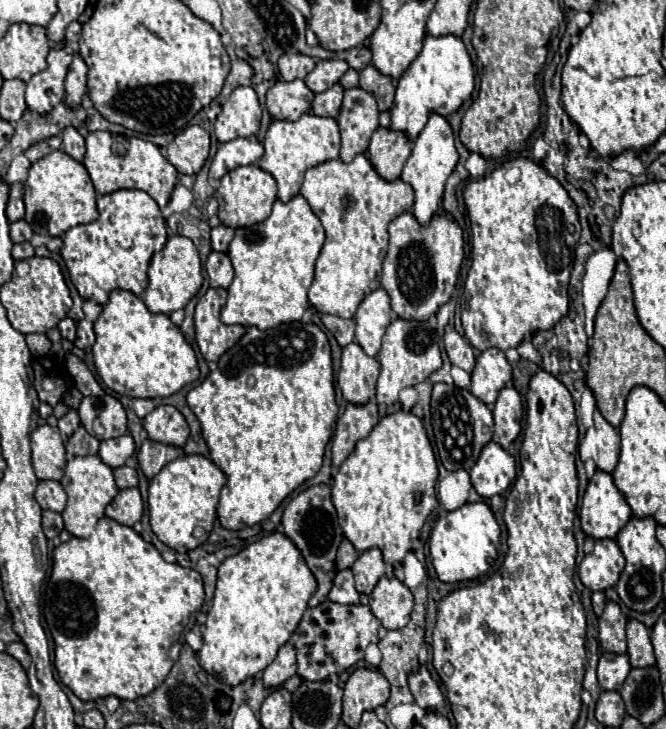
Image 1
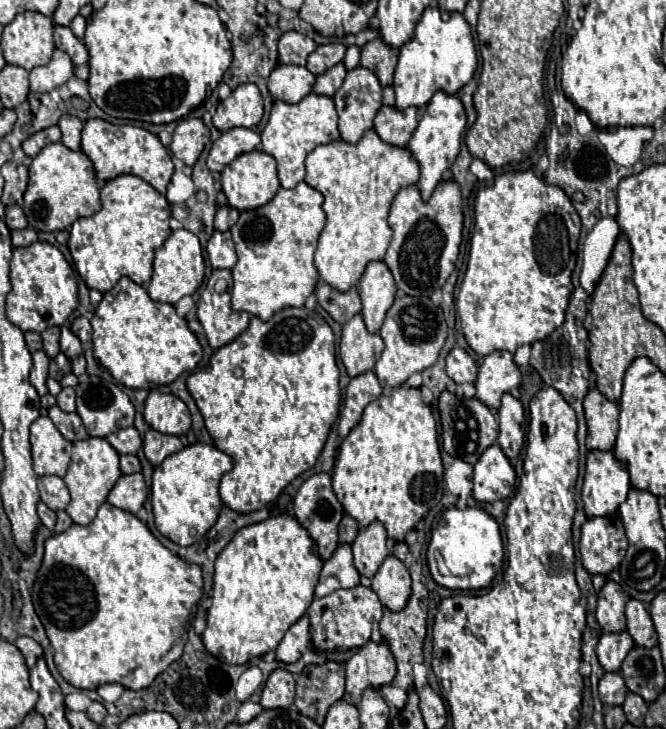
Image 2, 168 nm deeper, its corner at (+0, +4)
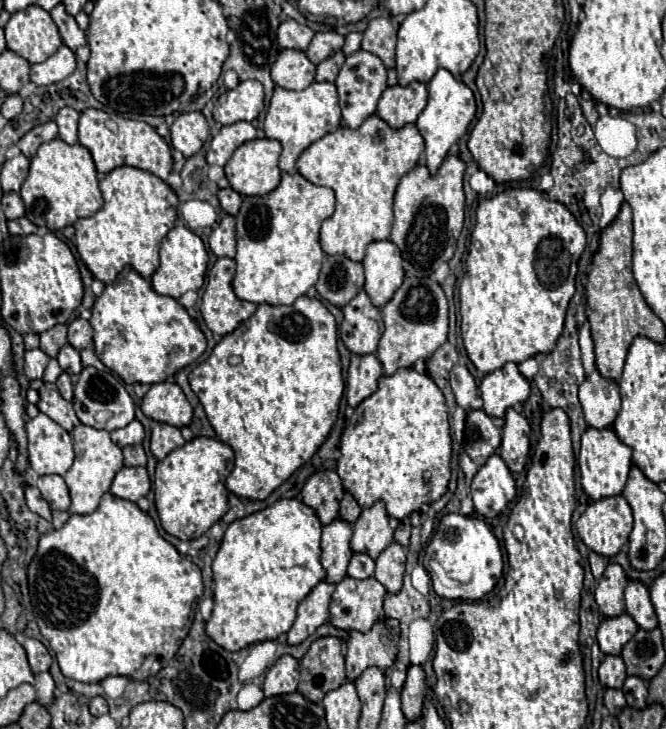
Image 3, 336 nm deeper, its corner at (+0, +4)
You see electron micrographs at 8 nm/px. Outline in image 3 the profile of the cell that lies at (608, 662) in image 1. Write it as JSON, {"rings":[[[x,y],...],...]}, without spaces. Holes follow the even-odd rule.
{"rings":[[[629,614],[605,618],[597,630],[597,642],[601,652],[611,656],[621,654],[621,648],[633,638],[633,632],[637,632],[637,628],[639,626]]]}

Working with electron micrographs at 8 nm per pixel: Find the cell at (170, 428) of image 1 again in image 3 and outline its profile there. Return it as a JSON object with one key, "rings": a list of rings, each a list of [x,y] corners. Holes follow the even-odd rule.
{"rings":[[[171,382],[153,384],[141,402],[141,410],[147,418],[171,424],[175,428],[189,426],[193,418],[193,408],[183,390]]]}

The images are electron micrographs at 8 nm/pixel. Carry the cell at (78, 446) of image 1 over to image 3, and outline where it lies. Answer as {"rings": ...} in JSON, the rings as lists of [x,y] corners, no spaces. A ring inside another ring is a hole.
{"rings":[[[45,384],[41,390],[39,390],[39,410],[43,414],[47,414],[51,420],[55,420],[61,428],[65,428],[67,432],[73,432],[73,428],[77,424],[81,424],[73,412],[73,404],[63,400],[57,386],[55,384]]]}

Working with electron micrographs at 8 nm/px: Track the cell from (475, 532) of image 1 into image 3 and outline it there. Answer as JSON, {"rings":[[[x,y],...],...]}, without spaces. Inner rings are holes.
{"rings":[[[445,514],[424,551],[423,566],[441,598],[479,600],[489,594],[503,574],[503,554],[491,528],[477,516]]]}

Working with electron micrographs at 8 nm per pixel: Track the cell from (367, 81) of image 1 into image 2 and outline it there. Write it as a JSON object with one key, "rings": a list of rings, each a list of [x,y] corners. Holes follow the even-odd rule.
{"rings":[[[375,38],[361,48],[361,66],[373,68],[381,80],[381,86],[389,86],[397,66],[397,48],[391,48],[381,38]]]}

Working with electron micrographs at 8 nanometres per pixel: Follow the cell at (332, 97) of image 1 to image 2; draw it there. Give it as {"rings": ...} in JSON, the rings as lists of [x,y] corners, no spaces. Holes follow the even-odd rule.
{"rings":[[[343,62],[335,64],[333,68],[329,68],[327,72],[319,74],[317,76],[317,82],[313,86],[313,92],[315,94],[323,94],[323,96],[333,96],[337,92],[337,88],[343,84],[343,78],[345,78],[345,66]]]}

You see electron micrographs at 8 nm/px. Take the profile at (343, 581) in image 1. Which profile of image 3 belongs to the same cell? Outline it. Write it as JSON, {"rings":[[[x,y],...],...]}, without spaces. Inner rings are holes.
{"rings":[[[335,520],[323,528],[323,538],[321,538],[321,564],[327,572],[325,582],[337,584],[347,576],[347,566],[353,556],[351,552],[351,526],[343,520]]]}

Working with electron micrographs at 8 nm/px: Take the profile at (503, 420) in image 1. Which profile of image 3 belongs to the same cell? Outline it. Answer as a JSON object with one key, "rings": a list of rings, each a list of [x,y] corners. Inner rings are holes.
{"rings":[[[509,408],[505,412],[505,426],[501,436],[501,458],[509,466],[511,472],[521,472],[527,464],[529,456],[529,424],[527,420]]]}

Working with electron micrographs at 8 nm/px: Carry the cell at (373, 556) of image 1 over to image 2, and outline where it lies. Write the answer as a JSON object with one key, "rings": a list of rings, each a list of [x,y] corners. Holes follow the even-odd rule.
{"rings":[[[375,520],[369,526],[361,528],[351,548],[353,548],[355,568],[359,570],[359,574],[373,578],[385,556],[389,556],[385,526],[379,520]]]}

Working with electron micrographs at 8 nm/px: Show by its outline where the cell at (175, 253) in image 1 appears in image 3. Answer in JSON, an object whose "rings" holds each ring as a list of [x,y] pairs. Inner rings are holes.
{"rings":[[[177,224],[167,236],[165,236],[165,244],[161,244],[159,250],[161,256],[161,264],[157,268],[157,272],[151,276],[151,286],[157,294],[161,296],[169,296],[179,300],[185,292],[189,290],[199,290],[205,282],[205,272],[207,272],[207,250],[203,240],[193,234],[185,224]]]}

